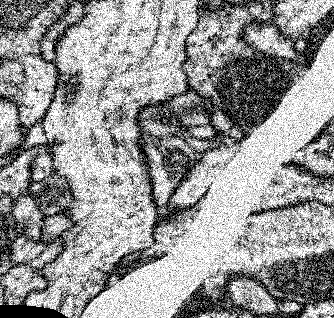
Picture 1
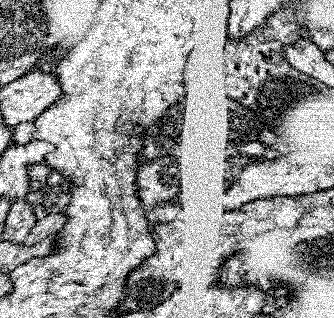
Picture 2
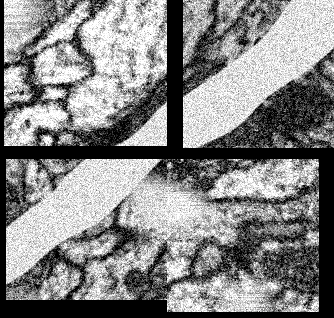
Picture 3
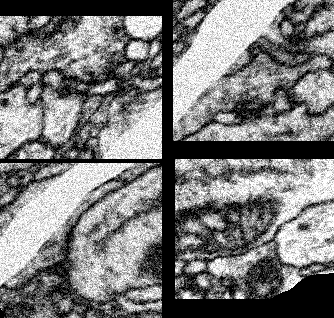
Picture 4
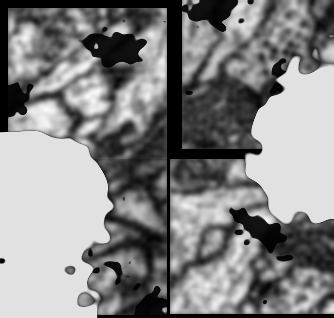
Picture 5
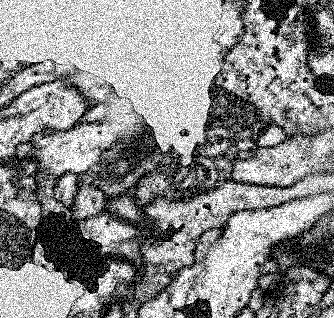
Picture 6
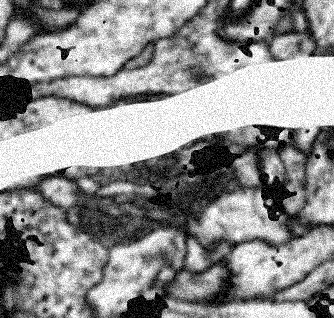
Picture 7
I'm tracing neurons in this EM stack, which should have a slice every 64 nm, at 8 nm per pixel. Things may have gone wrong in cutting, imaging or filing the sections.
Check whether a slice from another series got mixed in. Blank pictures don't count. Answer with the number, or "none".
4

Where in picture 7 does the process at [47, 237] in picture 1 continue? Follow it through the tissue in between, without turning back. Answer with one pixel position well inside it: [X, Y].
[248, 173]

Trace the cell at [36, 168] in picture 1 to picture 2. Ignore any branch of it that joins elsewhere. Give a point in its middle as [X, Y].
[38, 173]

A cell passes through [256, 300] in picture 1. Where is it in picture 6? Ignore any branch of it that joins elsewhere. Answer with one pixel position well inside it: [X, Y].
[207, 242]

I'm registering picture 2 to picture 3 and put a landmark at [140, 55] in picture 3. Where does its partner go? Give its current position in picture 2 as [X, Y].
[136, 80]

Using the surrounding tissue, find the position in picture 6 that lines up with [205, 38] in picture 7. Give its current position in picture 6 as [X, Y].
[142, 265]

